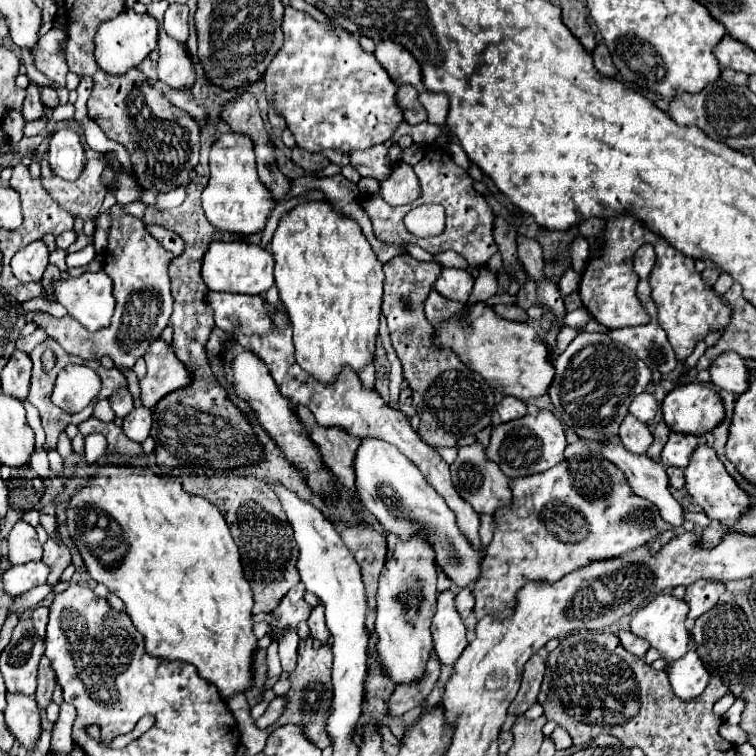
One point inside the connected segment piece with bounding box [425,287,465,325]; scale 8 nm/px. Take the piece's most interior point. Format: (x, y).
(437, 308)

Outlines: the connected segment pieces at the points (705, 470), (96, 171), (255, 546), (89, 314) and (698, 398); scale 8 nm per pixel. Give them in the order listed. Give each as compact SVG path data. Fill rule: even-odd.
M699 445L689 461L689 467L685 471L685 489L691 495L691 499L703 507L705 515L709 519L717 519L721 523L733 525L735 521L739 521L751 507L749 503L749 495L735 483L735 479L727 473L725 465L719 461L719 457L715 455L715 451L711 447Z
M46 151L41 159L41 177L43 185L47 185L49 195L73 217L79 217L83 221L95 219L107 193L107 187L101 181L107 163L103 159L89 159L83 175L77 181L65 181L61 177L53 177L47 156Z
M187 475L181 479L183 489L201 495L215 503L223 517L229 523L231 535L239 547L241 553L241 565L245 571L247 581L253 589L253 615L257 613L269 613L275 609L275 603L293 587L297 585L299 571L297 571L297 547L293 539L291 525L287 523L287 517L283 515L283 509L279 507L279 499L275 499L275 493L269 489L269 485L253 475Z
M97 271L55 281L53 297L83 327L97 331L107 327L111 321L115 309L115 297L111 289L111 279L103 271Z
M687 383L675 387L661 403L663 419L671 431L703 435L717 427L725 409L719 393L703 383Z

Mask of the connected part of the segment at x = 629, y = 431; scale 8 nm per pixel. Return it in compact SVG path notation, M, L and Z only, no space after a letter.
M627 415L619 427L619 439L625 445L627 451L631 453L645 453L647 447L651 445L653 435L649 433L647 423L641 423L633 415Z

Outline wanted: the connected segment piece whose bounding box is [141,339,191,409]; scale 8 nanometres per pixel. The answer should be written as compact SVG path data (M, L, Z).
M157 339L157 343L153 343L153 347L147 351L147 357L147 375L141 379L141 399L145 407L153 409L163 395L185 387L191 377L163 339Z

